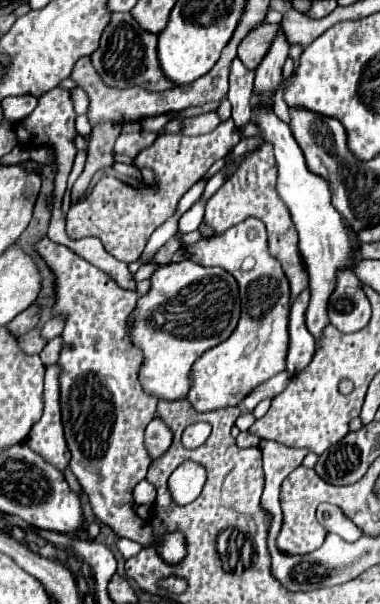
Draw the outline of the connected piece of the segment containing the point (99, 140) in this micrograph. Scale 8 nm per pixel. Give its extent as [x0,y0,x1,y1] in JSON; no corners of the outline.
[71,122,121,204]

